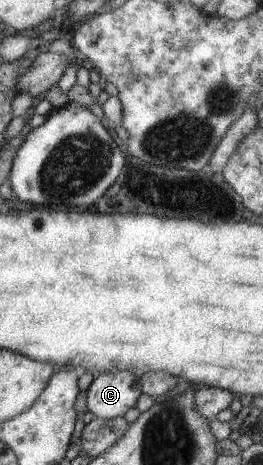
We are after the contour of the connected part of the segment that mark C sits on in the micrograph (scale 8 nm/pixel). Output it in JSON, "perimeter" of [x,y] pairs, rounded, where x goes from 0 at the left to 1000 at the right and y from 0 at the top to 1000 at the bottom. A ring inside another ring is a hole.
{"perimeter":[[[490,798],[380,804],[327,841],[331,882],[392,903],[475,895],[544,845],[532,815]]]}

